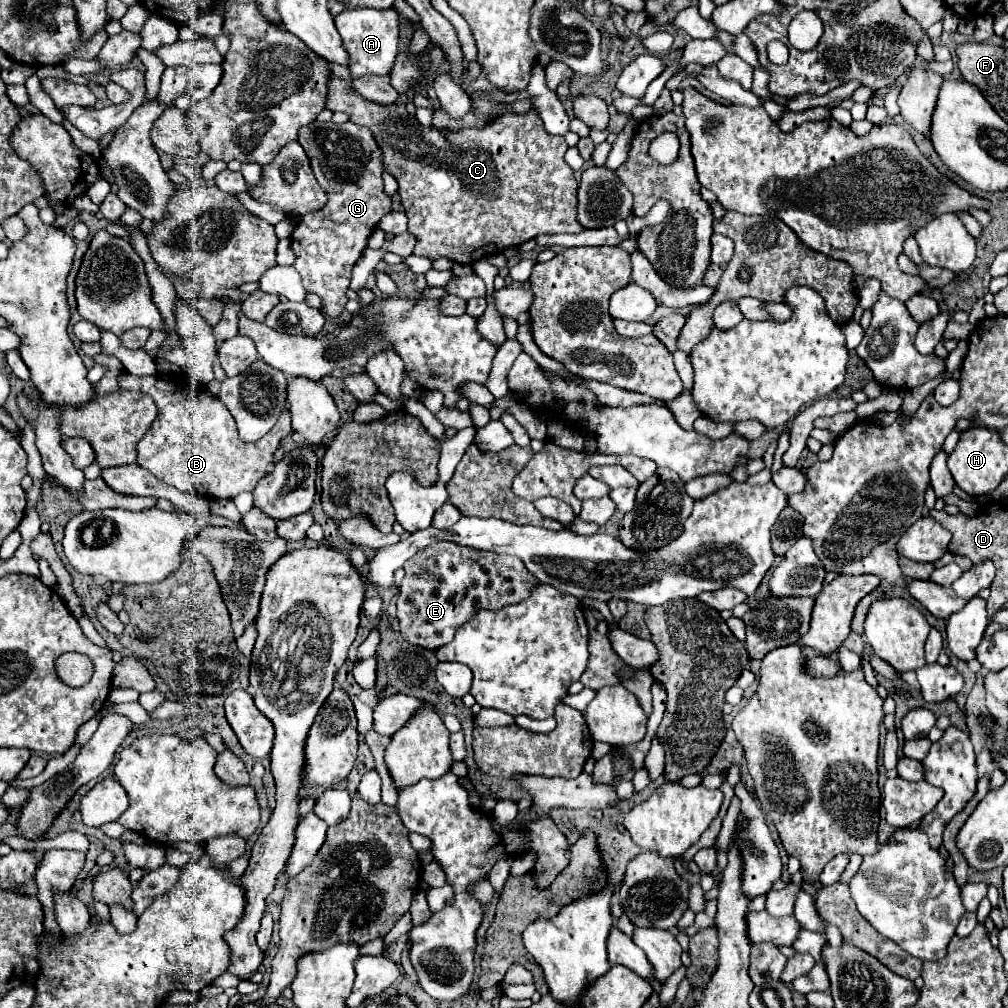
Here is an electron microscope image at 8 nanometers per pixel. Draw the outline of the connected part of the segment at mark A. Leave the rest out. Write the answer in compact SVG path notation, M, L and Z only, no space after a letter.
M356 8L344 10L334 18L336 30L342 36L344 48L350 54L350 74L360 78L364 74L388 76L392 72L396 54L398 54L398 14L396 10L374 10L374 8Z

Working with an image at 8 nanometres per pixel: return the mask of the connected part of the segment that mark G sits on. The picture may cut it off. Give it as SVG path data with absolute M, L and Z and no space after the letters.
M312 122L300 128L298 142L310 158L316 180L328 194L328 204L320 212L302 216L294 228L290 236L296 254L294 268L302 276L302 286L322 298L322 312L336 318L348 302L346 290L352 268L368 246L368 236L390 210L390 198L382 192L382 152L372 132L352 122Z

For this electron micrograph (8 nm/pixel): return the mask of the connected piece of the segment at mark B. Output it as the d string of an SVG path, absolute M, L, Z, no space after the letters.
M124 372L118 376L118 384L126 390L150 394L158 406L156 420L136 444L138 466L182 492L196 492L204 498L234 498L244 490L252 492L258 480L274 468L274 452L280 440L292 432L290 414L284 410L266 436L256 442L242 442L236 432L236 422L224 404L184 372L168 378L142 378Z

